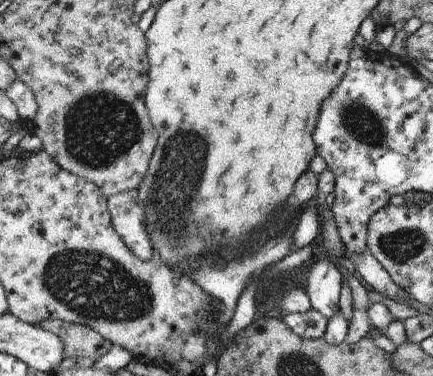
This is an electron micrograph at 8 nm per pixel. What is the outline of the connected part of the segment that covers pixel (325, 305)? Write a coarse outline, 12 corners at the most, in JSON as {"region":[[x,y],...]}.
{"region":[[320,257],[309,269],[307,298],[326,320],[339,312],[342,272]]}

